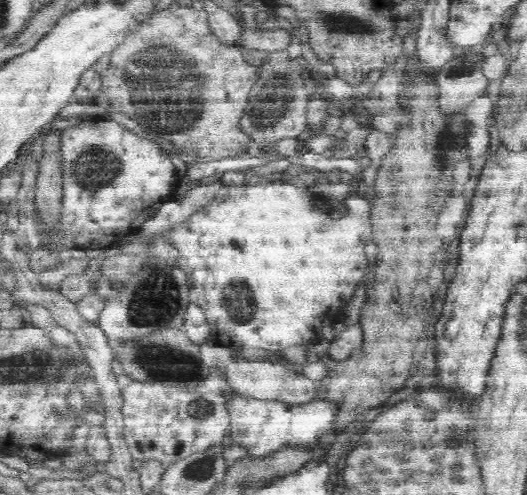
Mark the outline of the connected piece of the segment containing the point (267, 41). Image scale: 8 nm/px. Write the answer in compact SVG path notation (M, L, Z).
M242 27L240 45L247 51L255 49L265 51L267 54L286 49L291 43L290 29L274 27L260 30L258 28Z

